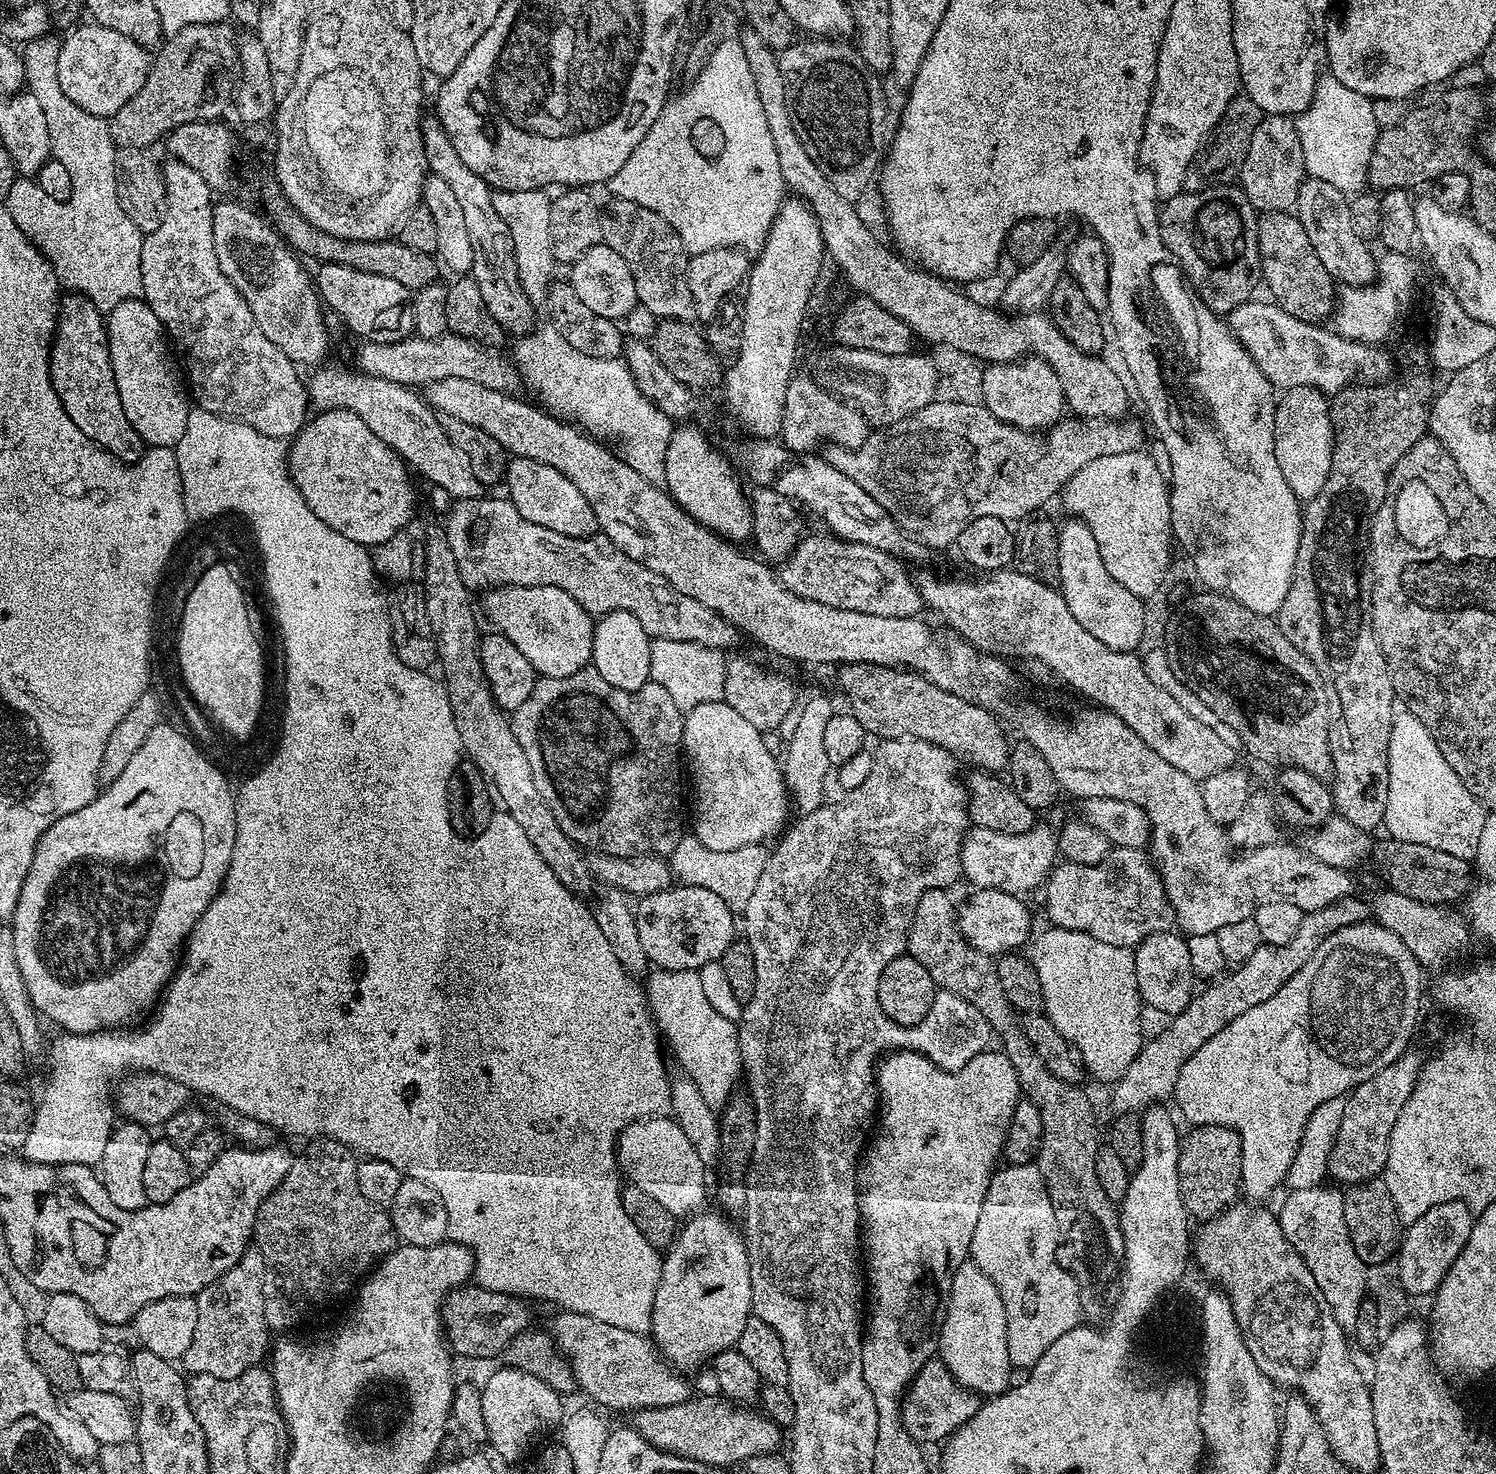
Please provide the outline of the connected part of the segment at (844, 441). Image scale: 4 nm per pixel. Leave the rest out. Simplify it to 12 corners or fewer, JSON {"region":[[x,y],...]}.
{"region":[[793,375],[778,433],[785,448],[857,448],[870,425],[855,403]]}

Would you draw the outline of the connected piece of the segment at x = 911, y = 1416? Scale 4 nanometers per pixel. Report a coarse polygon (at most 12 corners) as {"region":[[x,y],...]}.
{"region":[[939,1358],[900,1401],[902,1426],[939,1445],[980,1408]]}

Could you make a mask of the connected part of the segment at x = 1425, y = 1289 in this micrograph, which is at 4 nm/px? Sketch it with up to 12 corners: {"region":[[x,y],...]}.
{"region":[[1442,1202],[1407,1225],[1400,1287],[1431,1297],[1462,1254],[1472,1211]]}

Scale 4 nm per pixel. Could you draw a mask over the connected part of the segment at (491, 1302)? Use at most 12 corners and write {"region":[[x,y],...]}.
{"region":[[453,1288],[440,1306],[457,1357],[499,1357],[529,1327],[527,1299]]}

